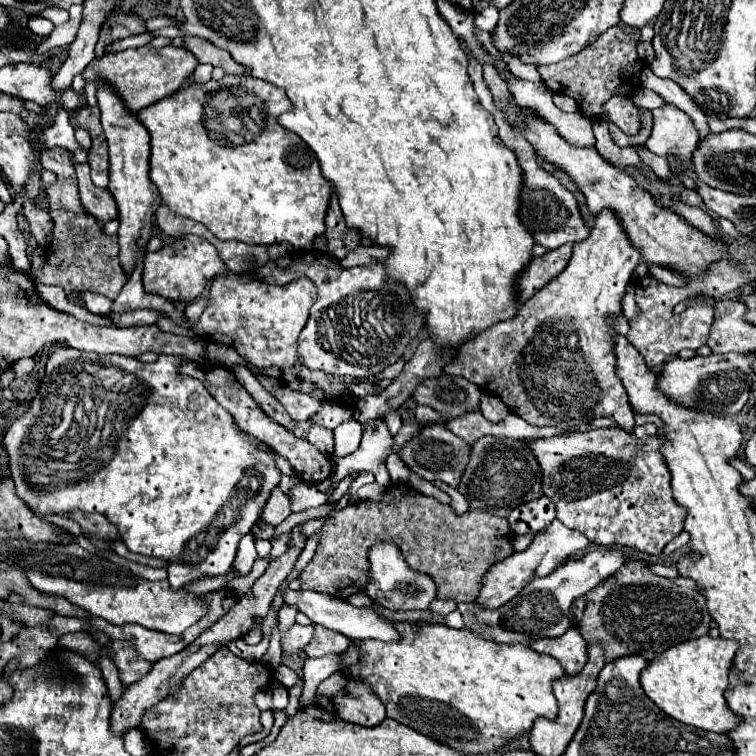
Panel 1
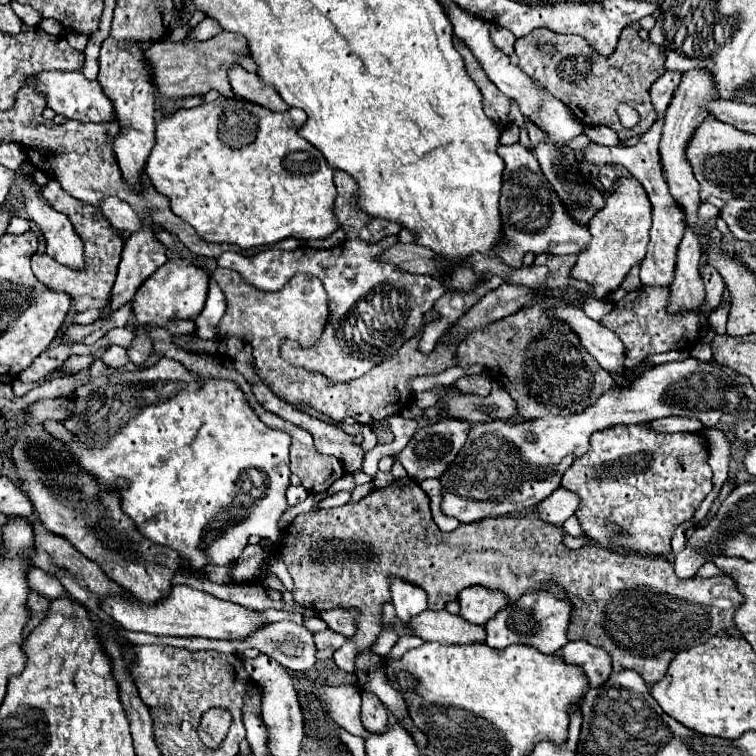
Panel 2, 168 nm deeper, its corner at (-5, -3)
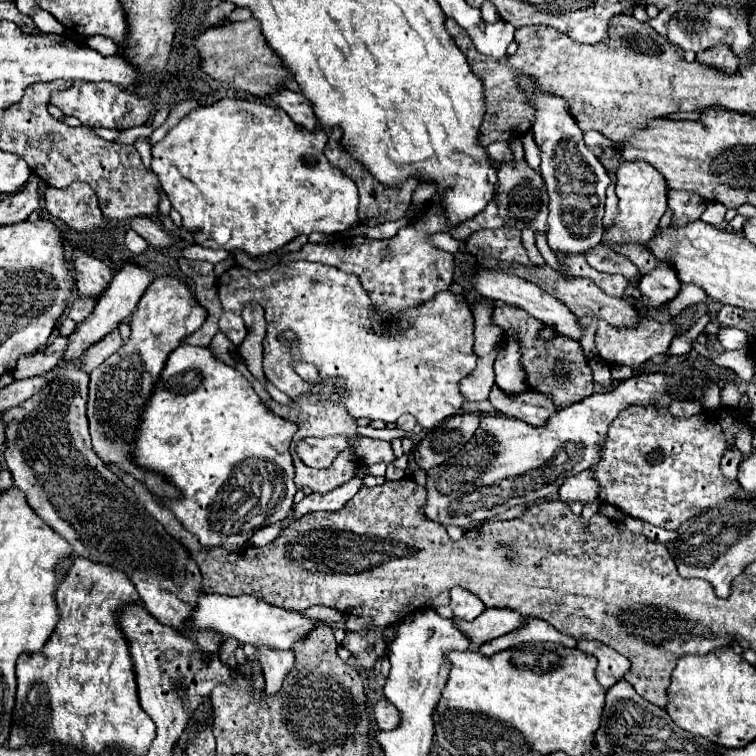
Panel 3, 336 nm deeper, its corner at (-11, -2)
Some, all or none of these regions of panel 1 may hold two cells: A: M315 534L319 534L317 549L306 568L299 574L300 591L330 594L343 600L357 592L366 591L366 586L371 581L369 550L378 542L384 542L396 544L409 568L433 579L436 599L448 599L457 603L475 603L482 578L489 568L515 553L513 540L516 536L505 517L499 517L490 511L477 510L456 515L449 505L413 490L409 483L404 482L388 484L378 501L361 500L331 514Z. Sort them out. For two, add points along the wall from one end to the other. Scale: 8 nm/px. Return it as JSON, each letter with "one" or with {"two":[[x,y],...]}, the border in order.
{"A":"one"}

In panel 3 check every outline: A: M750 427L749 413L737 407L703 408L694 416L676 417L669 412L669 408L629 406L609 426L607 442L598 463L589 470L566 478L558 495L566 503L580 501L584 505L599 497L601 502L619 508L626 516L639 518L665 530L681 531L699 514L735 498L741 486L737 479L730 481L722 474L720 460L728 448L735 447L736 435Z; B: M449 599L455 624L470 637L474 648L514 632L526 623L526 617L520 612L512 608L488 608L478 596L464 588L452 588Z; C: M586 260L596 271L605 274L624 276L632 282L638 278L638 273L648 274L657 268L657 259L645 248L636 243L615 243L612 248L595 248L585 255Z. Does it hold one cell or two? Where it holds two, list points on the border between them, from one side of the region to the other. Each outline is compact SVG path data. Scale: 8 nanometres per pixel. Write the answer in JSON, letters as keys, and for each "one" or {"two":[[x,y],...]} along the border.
{"A":{"two":[[591,469],[590,472],[598,484],[599,496]]},"B":{"two":[[486,608],[469,621],[459,618],[455,619]]},"C":{"two":[[612,248],[614,251],[625,255],[639,272]]}}

